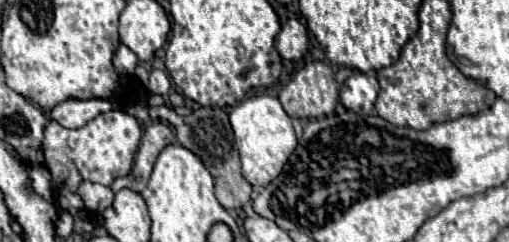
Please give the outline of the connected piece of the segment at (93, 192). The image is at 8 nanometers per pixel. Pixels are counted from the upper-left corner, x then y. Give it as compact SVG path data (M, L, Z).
M82 181L78 185L78 195L82 197L86 209L94 213L102 213L106 207L112 205L112 199L114 199L114 193L110 191L110 187L104 187L92 181Z

